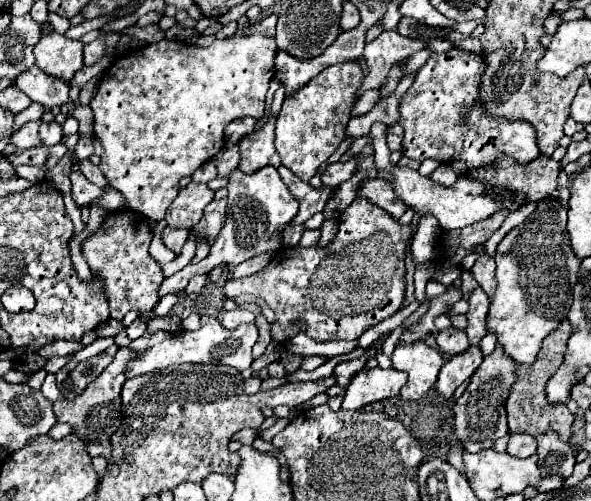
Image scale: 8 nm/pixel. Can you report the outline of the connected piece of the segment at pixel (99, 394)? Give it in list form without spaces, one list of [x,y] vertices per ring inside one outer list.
[[[122,347],[118,349],[118,353],[114,355],[114,361],[96,377],[96,381],[92,381],[82,395],[76,395],[72,399],[60,399],[54,403],[54,413],[56,419],[60,423],[68,423],[74,427],[74,433],[82,439],[82,441],[100,441],[100,443],[108,443],[108,439],[112,437],[112,433],[120,427],[120,389],[124,385],[126,377],[126,369],[128,363],[136,357],[138,353],[132,351],[130,347]]]

